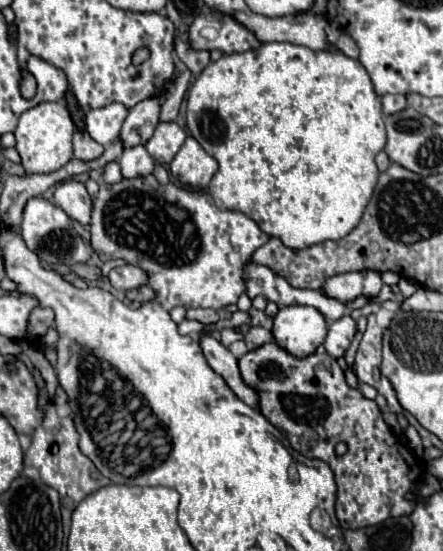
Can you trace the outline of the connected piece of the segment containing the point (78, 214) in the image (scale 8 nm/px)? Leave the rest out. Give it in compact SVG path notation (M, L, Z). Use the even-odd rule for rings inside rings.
M66 180L56 186L54 192L54 204L62 208L72 220L86 226L90 222L90 210L92 210L92 198L88 196L84 184L76 180Z

